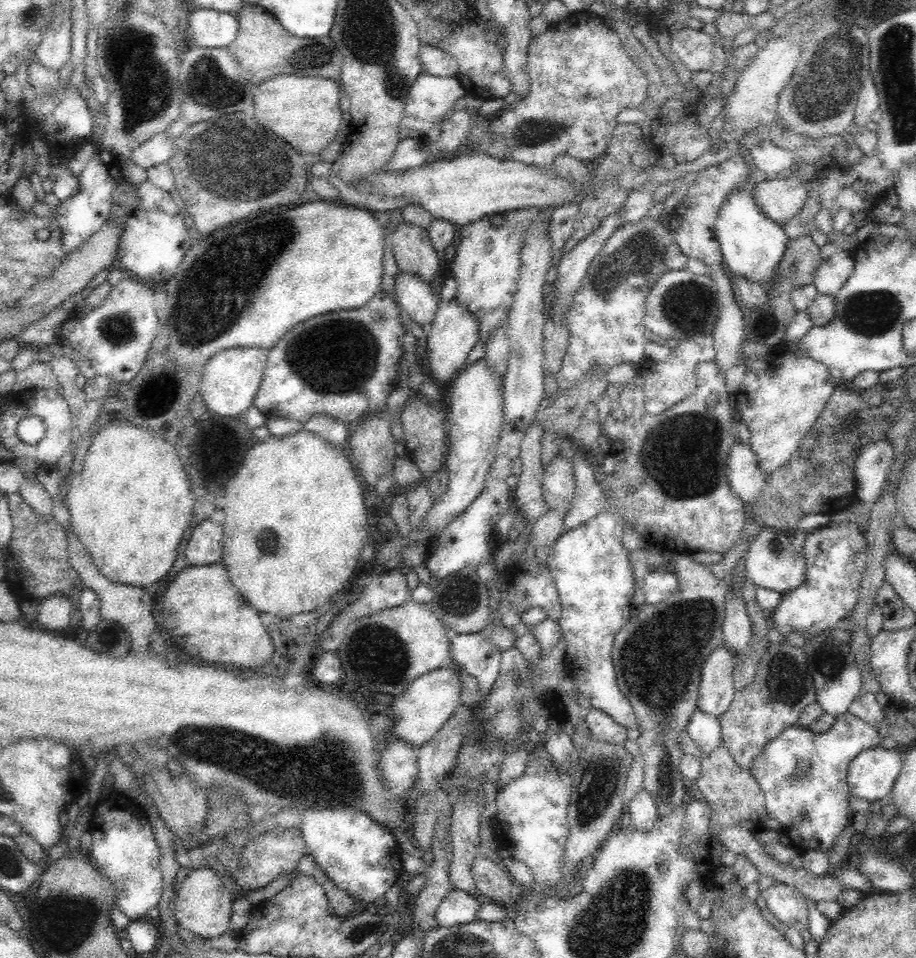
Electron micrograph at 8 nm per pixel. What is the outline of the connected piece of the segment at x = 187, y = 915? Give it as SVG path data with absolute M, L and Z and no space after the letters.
M208 866L192 869L174 894L173 908L177 924L182 928L188 928L192 934L202 939L224 935L229 929L233 900L224 890L223 881L224 879L216 875L215 869Z

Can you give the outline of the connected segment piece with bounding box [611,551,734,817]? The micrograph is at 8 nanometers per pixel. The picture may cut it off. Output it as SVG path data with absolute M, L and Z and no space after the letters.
M671 551L668 562L674 565L673 573L679 577L677 595L658 605L649 605L646 602L640 605L633 604L629 619L614 639L611 652L618 687L633 706L640 728L636 751L644 761L643 787L654 797L658 817L669 815L688 800L689 790L684 787L684 778L679 772L679 765L684 756L679 737L687 729L697 710L701 666L711 652L723 644L722 625L726 614L724 604L726 596L734 590L733 584L728 579L716 577L708 564L692 559L692 553Z

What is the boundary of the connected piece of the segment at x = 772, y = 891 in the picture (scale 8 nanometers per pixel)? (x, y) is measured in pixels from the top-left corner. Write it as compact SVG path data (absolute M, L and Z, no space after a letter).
M782 882L767 888L760 903L783 925L796 931L808 926L808 902L799 890Z

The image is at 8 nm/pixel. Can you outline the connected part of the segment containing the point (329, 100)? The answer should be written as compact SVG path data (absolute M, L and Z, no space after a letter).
M280 74L260 84L260 94L254 96L254 118L302 154L318 154L340 133L341 114L338 102L342 90L338 80Z

